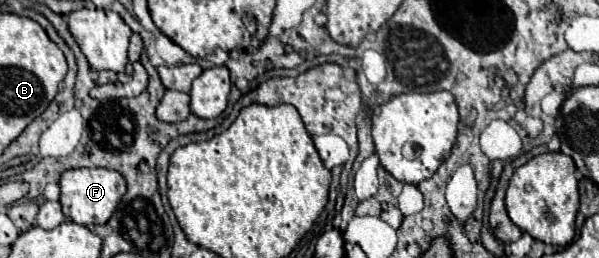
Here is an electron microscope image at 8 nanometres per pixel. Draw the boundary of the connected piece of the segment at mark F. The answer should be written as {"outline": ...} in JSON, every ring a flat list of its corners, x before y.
{"outline":[[68,169,62,173,58,185,62,191,62,213,78,225,104,225,126,193,124,177,112,169]]}

